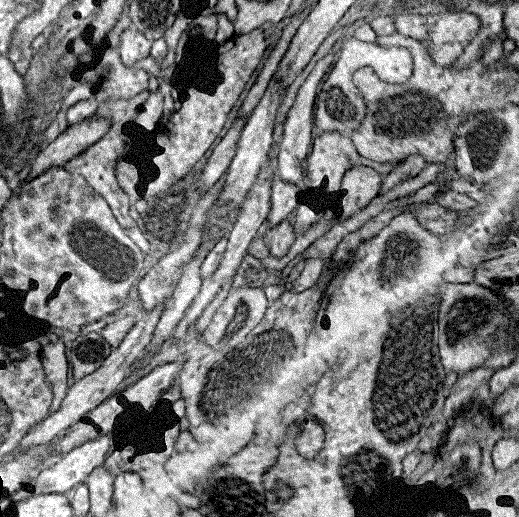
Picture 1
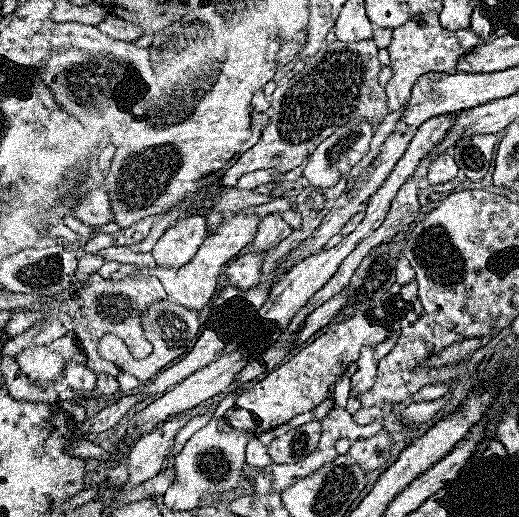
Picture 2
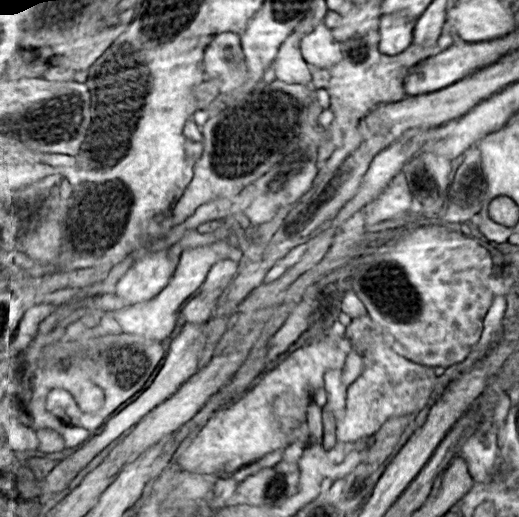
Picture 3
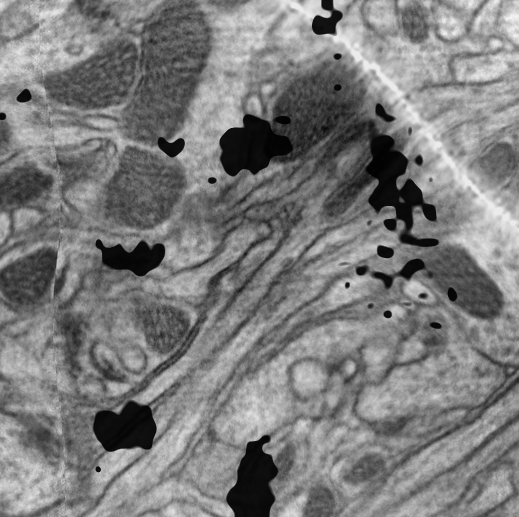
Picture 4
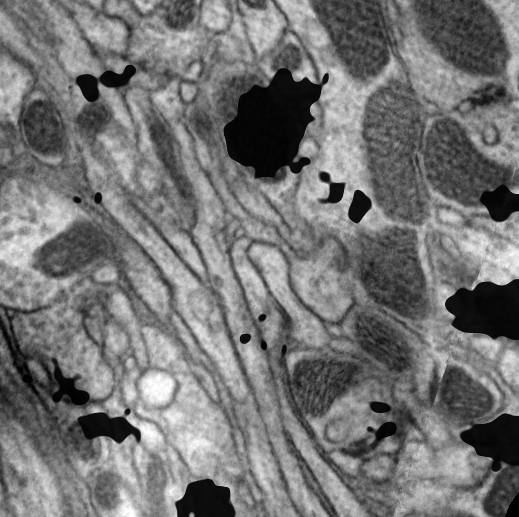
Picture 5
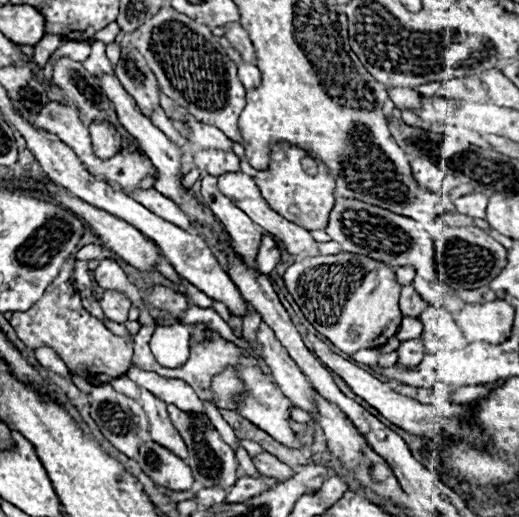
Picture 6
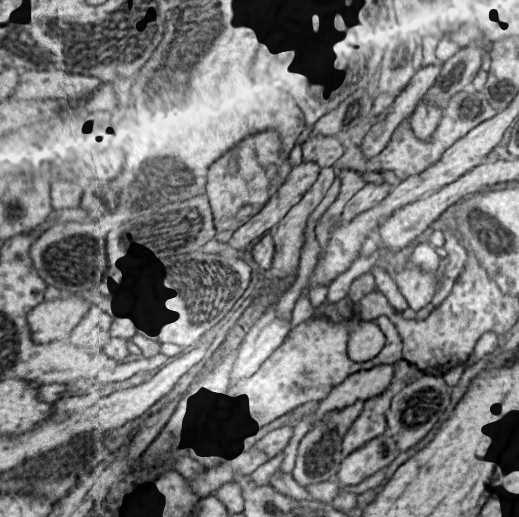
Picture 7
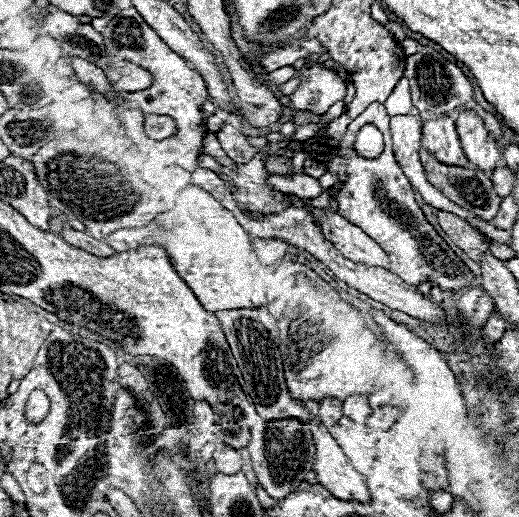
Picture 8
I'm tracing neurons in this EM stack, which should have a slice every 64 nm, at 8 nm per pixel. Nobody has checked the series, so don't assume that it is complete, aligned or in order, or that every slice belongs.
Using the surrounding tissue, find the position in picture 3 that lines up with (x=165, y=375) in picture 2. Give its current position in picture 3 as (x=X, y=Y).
(x=119, y=418)

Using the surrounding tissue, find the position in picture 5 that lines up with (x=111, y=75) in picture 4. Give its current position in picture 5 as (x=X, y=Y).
(x=447, y=160)

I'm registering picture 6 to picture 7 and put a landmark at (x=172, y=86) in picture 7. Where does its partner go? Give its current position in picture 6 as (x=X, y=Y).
(x=341, y=85)

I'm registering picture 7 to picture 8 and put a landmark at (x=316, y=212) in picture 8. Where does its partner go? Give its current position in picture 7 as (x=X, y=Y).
(x=295, y=296)

